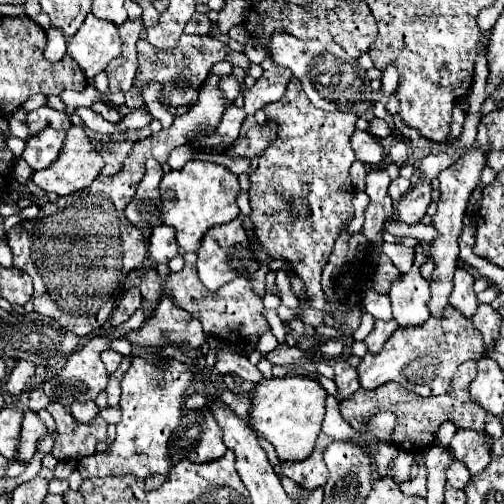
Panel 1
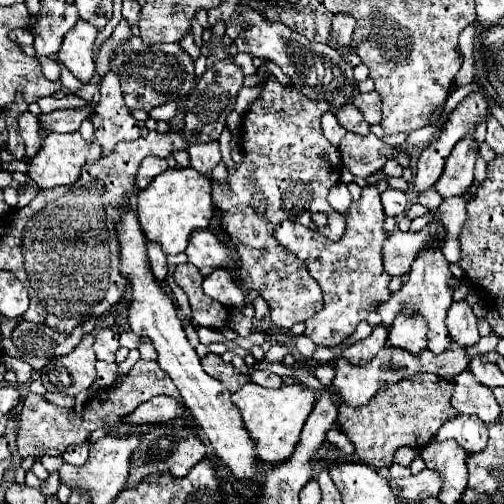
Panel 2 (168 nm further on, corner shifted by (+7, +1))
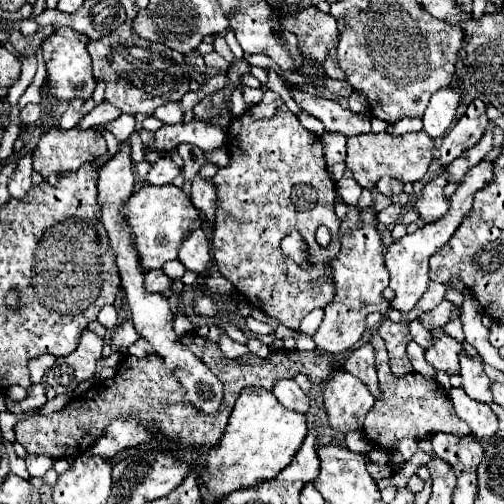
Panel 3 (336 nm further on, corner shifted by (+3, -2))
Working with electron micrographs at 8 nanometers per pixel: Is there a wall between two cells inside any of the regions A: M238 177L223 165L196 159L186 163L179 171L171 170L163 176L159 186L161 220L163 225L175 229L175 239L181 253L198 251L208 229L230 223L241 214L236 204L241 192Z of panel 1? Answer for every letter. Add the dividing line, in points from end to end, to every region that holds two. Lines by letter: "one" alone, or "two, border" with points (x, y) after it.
A: one

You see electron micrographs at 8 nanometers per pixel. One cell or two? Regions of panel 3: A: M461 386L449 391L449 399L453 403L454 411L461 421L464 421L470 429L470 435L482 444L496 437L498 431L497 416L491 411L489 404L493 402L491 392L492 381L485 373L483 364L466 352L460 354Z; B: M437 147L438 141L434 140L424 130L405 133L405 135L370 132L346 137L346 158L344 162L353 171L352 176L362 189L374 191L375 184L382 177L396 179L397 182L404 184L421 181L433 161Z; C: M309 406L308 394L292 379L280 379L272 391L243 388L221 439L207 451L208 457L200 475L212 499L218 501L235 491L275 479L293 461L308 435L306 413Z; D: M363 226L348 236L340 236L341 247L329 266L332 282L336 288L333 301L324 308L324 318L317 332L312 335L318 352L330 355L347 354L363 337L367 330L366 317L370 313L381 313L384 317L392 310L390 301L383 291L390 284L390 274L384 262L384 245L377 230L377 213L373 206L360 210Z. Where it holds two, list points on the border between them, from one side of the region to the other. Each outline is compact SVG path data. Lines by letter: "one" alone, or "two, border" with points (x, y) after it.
A: two, border (459, 388), (471, 398), (488, 404)
B: one
C: two, border (272, 391), (272, 394), (284, 406), (305, 414)
D: one

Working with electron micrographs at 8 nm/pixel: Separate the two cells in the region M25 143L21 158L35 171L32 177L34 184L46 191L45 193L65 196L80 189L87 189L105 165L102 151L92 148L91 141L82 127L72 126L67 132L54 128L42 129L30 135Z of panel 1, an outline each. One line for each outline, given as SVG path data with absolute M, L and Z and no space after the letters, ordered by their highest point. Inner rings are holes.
M74 127L68 129L63 141L63 148L60 150L58 158L53 161L46 169L35 171L33 174L34 184L46 191L45 193L56 193L59 196L70 195L80 189L91 187L94 178L100 175L105 161L102 158L102 151L92 148L91 141L88 139L82 127Z
M54 128L42 129L40 132L30 135L26 140L24 153L21 158L28 163L34 171L46 169L58 158L63 148L66 132L57 131Z

